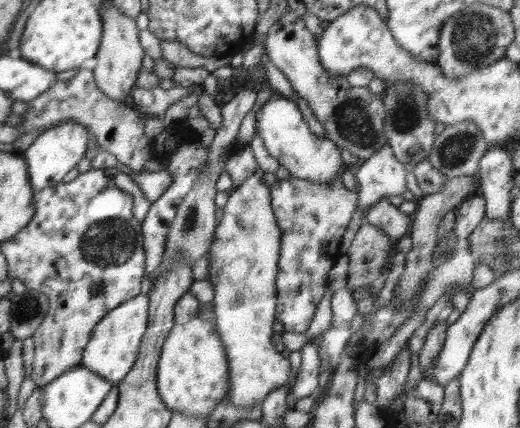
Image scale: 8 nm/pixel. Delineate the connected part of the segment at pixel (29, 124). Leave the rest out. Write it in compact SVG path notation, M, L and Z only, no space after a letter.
M94 58L88 59L77 75L71 77L69 81L57 81L47 91L28 101L27 110L21 114L23 120L17 123L19 135L46 130L61 124L63 120L75 120L79 124L87 126L91 134L97 139L97 146L102 150L107 150L115 155L117 161L125 164L135 175L147 172L145 163L151 159L159 159L157 154L149 153L149 145L154 139L145 135L145 122L141 120L138 113L131 105L121 105L113 99L109 99L97 86L94 79L96 61Z

